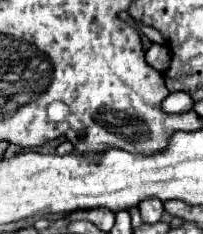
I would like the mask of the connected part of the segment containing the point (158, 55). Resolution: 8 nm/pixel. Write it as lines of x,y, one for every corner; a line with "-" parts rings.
153,44
153,46
147,50
145,58
147,58
149,66
155,68
157,72
165,72
165,68
169,68
169,60
171,60
169,50
167,50
165,46
159,46
159,44

